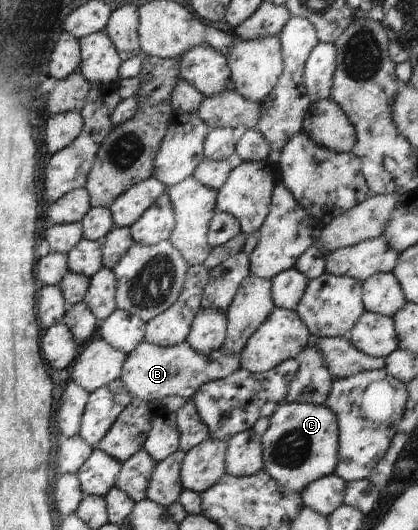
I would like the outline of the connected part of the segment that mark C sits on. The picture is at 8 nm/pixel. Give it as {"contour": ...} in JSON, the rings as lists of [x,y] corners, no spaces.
{"contour":[[[282,402],[269,418],[261,449],[265,471],[281,487],[299,495],[310,482],[335,474],[339,450],[336,416],[326,405]]]}

